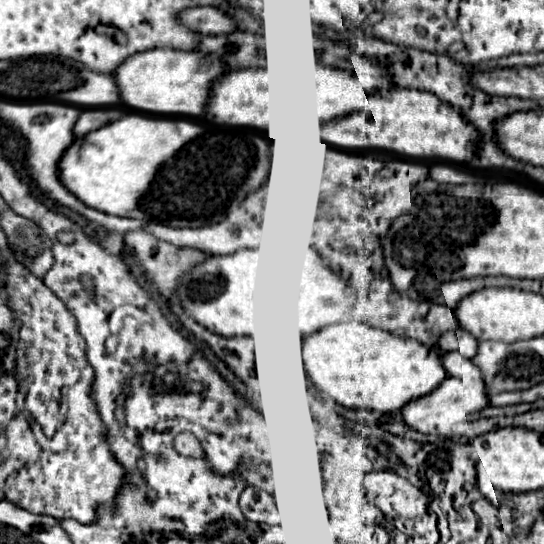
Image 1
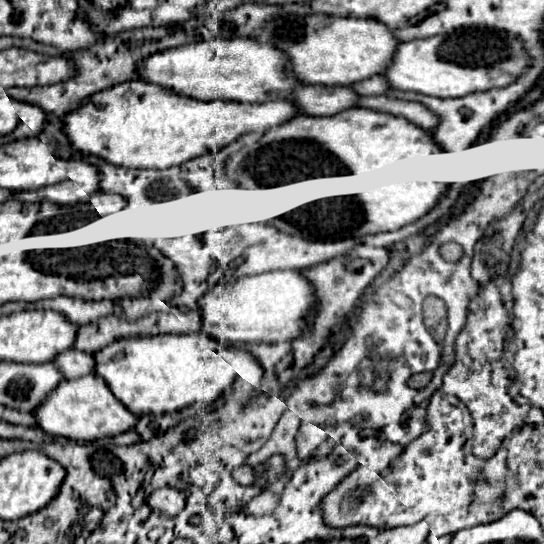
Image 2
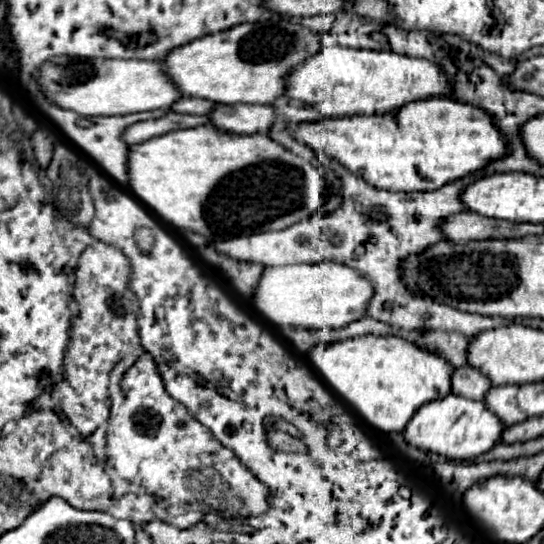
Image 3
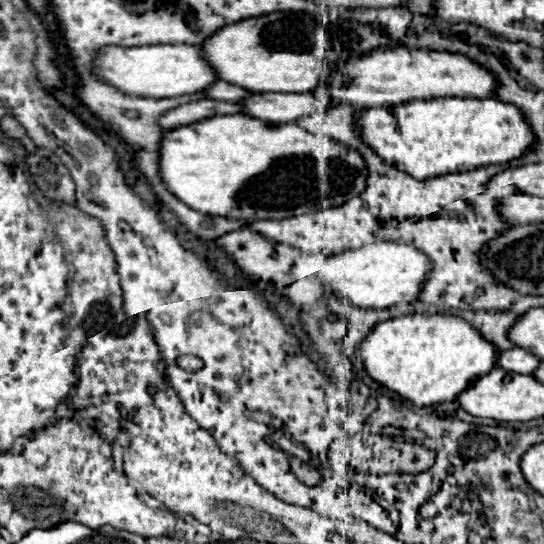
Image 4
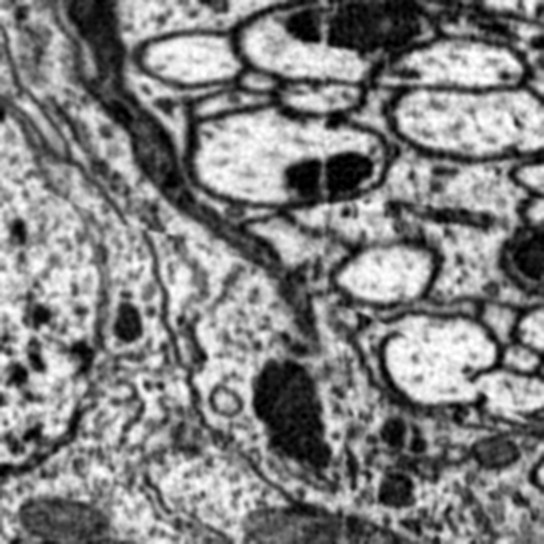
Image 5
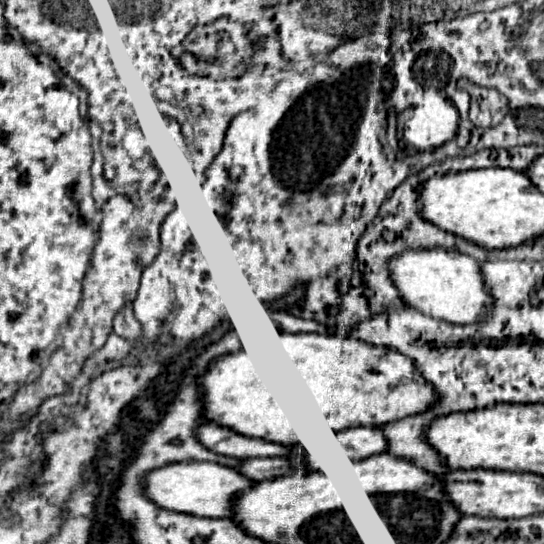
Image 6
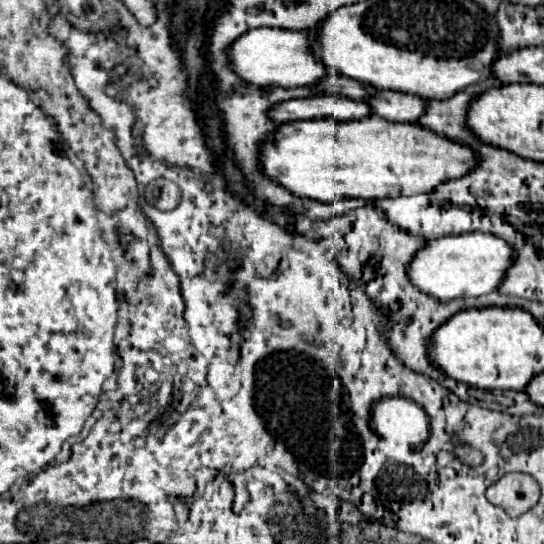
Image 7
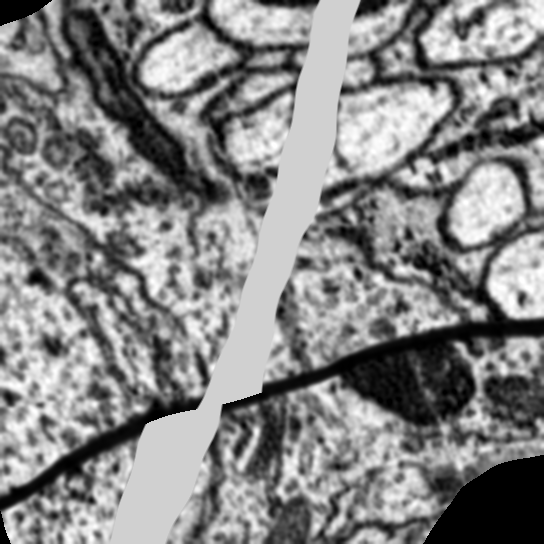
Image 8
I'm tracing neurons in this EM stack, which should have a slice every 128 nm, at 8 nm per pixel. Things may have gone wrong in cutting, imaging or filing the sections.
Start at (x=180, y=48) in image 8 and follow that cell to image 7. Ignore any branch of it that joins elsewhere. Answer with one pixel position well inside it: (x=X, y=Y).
(x=271, y=58)

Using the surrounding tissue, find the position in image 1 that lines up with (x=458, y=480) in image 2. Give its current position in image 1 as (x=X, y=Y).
(x=76, y=472)

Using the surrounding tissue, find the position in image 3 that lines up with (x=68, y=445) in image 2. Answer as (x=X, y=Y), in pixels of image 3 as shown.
(x=442, y=469)

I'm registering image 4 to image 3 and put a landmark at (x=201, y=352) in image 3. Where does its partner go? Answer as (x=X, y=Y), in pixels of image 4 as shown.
(x=192, y=369)

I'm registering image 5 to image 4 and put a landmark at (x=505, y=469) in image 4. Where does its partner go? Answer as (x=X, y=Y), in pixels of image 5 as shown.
(x=504, y=478)

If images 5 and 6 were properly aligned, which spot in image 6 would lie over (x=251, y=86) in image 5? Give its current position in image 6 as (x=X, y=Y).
(x=223, y=459)

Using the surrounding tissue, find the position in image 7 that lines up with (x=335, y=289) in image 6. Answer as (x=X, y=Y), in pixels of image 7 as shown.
(x=323, y=253)

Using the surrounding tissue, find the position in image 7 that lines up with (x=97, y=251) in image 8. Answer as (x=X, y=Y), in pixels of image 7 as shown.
(x=148, y=184)

